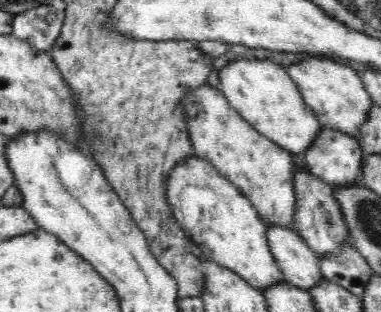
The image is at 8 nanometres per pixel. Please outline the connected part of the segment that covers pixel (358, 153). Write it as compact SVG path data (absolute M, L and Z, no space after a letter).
M321 127L313 146L305 152L305 160L314 176L339 189L361 183L364 155L354 136Z

